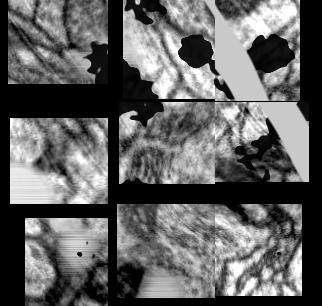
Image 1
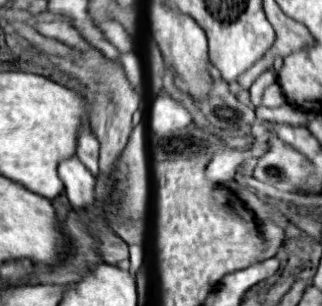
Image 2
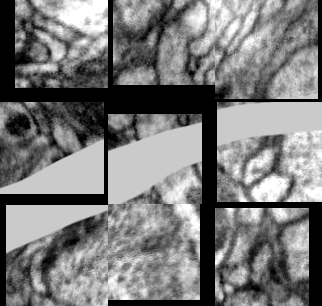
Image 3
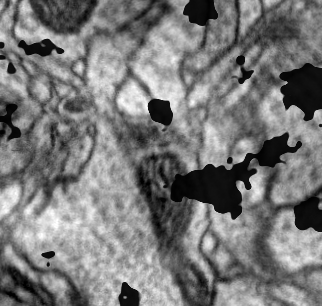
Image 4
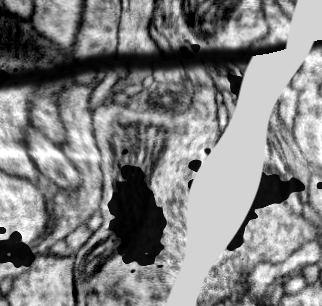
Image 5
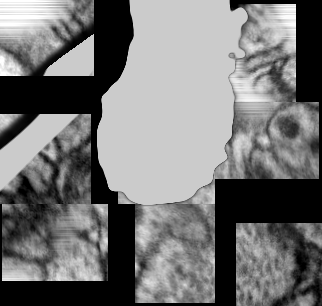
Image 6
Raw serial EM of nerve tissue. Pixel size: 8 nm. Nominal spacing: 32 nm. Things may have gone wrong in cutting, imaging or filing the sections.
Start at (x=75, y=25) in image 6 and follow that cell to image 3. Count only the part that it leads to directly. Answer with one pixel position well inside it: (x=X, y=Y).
(x=233, y=27)

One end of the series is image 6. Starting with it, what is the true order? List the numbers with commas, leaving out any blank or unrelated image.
6, 3, 2, 1, 4, 5

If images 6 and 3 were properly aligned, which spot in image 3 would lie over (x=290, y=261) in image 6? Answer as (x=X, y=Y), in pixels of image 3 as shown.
(x=59, y=264)

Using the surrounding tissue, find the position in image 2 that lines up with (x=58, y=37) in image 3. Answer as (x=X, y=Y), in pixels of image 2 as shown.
(x=256, y=81)

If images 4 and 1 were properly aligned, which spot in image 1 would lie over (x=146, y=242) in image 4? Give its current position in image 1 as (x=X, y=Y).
(x=169, y=236)

